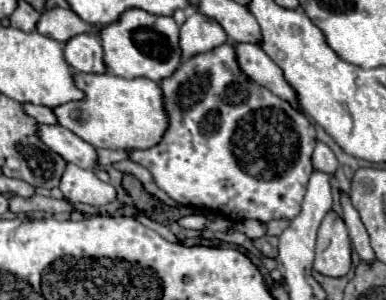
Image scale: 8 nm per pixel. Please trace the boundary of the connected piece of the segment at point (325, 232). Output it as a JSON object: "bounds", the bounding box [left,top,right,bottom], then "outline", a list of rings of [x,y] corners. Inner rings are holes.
{"bounds":[314,212,352,276],"outline":[[[328,212],[318,228],[314,270],[324,276],[346,276],[352,266],[352,246],[344,220],[336,212]]]}

